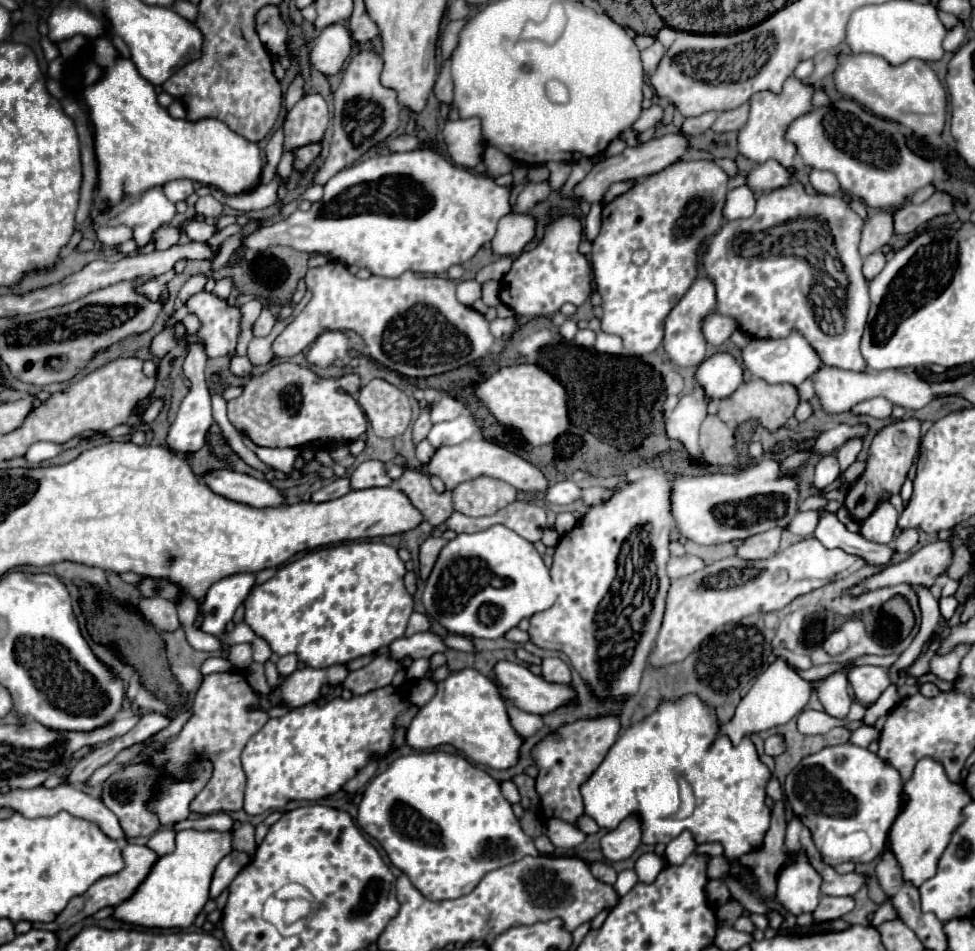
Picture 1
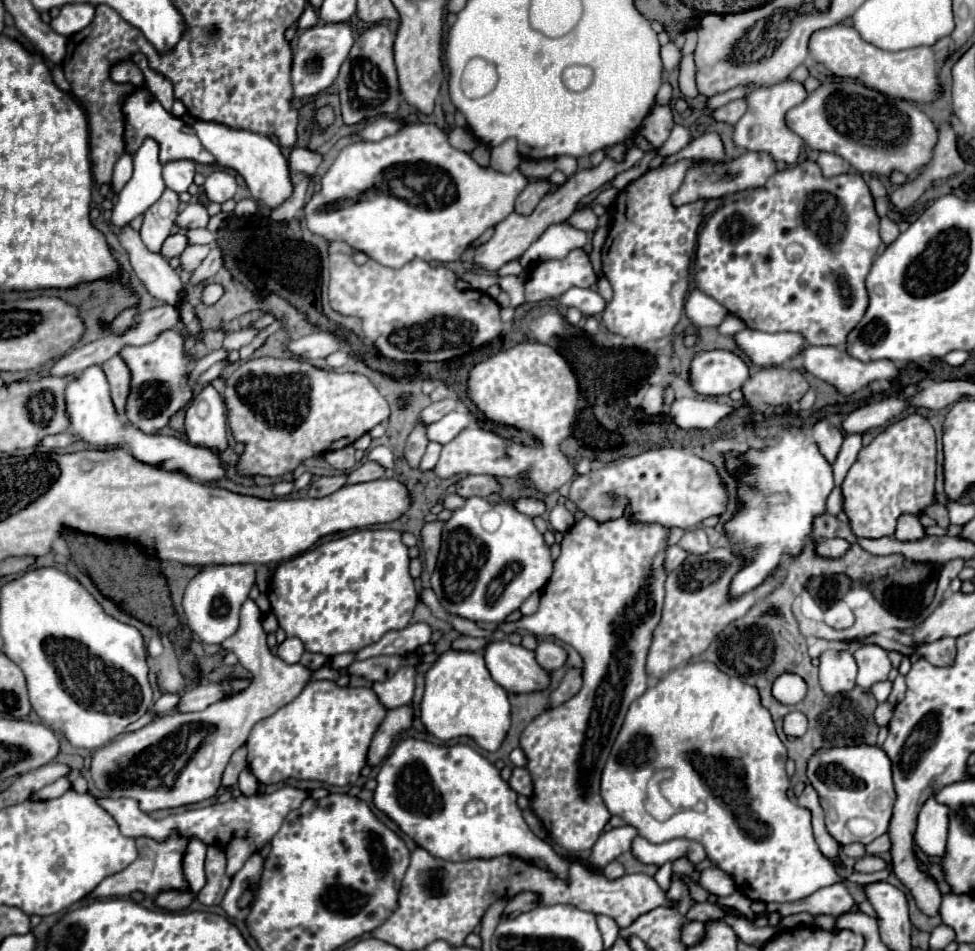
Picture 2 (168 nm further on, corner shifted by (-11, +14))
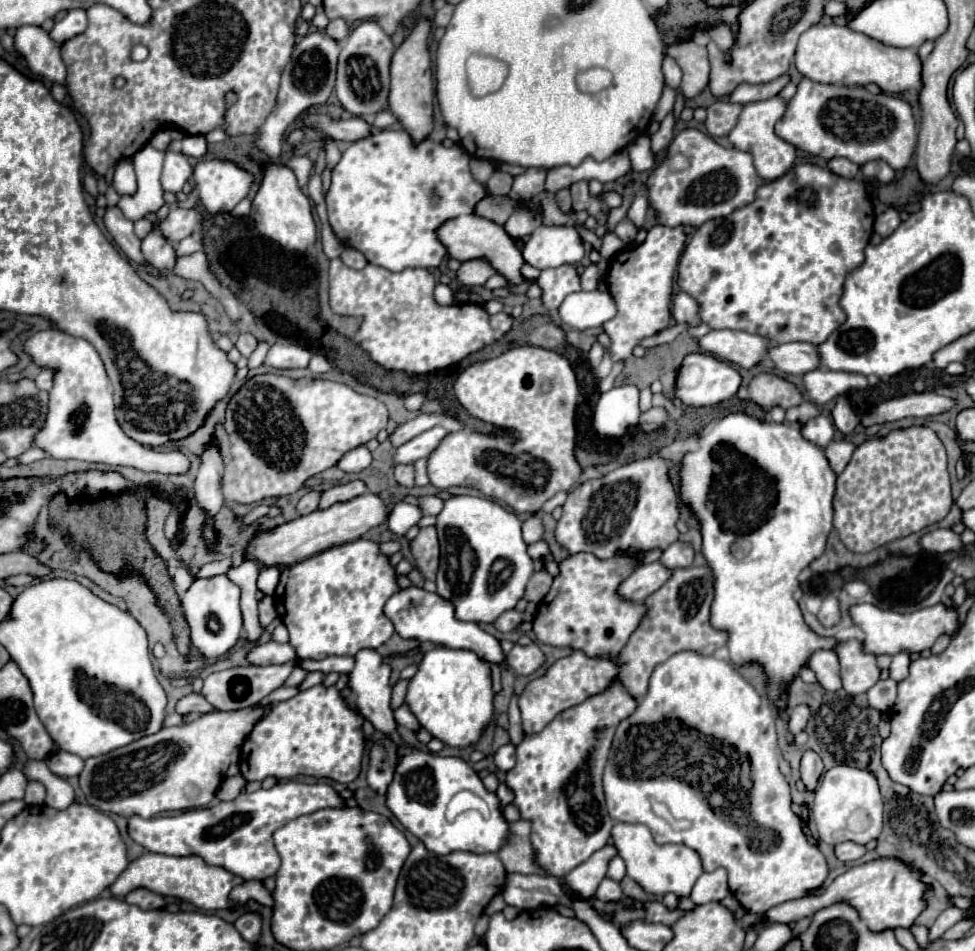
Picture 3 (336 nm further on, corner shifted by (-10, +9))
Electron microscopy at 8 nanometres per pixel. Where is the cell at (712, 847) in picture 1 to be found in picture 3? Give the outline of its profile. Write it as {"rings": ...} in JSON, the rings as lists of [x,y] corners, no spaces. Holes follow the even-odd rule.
{"rings":[[[622,822],[614,824],[612,842],[618,848],[620,858],[624,858],[626,862],[628,876],[636,880],[646,892],[656,894],[656,896],[664,896],[666,892],[674,892],[676,896],[690,896],[694,882],[704,872],[696,850],[688,846],[680,846],[680,844],[658,846],[652,840],[650,830],[642,824],[622,824]]]}

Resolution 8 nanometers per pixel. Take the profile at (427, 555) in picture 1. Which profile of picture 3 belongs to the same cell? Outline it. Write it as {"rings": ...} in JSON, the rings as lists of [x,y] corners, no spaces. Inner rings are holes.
{"rings":[[[434,526],[422,528],[418,532],[418,536],[412,540],[412,554],[414,554],[416,566],[420,568],[424,578],[434,580],[436,578],[436,570],[438,570],[438,556],[440,556],[438,536],[436,536],[436,528]]]}

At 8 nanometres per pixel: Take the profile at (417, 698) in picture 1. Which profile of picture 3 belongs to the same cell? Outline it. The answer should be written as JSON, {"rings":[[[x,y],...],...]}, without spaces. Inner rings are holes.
{"rings":[[[400,706],[396,712],[394,712],[394,716],[396,716],[396,722],[400,724],[400,726],[406,726],[406,728],[410,728],[410,730],[418,730],[420,728],[420,722],[416,720],[416,716],[408,710],[408,706]]]}

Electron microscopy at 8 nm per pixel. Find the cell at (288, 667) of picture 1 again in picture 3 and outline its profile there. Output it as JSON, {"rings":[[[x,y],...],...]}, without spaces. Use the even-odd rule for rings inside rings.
{"rings":[[[266,642],[258,644],[250,654],[250,662],[256,666],[268,666],[268,664],[284,664],[284,662],[298,662],[296,650],[292,650],[290,644],[278,644],[278,642]]]}

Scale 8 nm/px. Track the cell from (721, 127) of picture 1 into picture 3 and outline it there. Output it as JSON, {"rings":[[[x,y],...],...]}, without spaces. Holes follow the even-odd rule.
{"rings":[[[718,100],[708,108],[708,116],[706,116],[706,132],[714,138],[720,136],[728,136],[730,130],[736,126],[738,116],[740,116],[742,106],[740,104],[732,104],[726,100]]]}

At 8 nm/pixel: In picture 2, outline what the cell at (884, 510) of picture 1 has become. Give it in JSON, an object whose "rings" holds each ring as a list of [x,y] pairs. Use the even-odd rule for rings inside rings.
{"rings":[[[901,517],[901,521],[897,521],[895,539],[917,541],[923,537],[925,537],[925,527],[919,523],[919,517]]]}

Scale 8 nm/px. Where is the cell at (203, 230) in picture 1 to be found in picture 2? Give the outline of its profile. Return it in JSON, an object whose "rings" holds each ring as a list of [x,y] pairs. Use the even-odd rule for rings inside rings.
{"rings":[[[187,203],[187,207],[177,215],[175,225],[181,229],[197,229],[197,227],[207,227],[209,215],[205,205],[201,203]]]}

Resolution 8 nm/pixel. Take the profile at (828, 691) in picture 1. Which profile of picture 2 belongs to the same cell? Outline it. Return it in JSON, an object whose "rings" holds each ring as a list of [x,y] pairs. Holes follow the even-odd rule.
{"rings":[[[845,651],[837,653],[823,653],[819,657],[819,683],[821,689],[829,695],[835,693],[847,693],[849,689],[855,687],[855,677],[857,677],[857,665],[853,661],[853,655]]]}

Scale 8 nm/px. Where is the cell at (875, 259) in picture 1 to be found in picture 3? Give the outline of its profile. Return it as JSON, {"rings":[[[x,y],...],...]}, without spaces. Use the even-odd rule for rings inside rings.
{"rings":[[[888,208],[884,214],[876,216],[874,232],[880,234],[882,238],[888,238],[888,234],[892,234],[896,230],[896,226],[900,226],[900,216],[894,208]]]}

